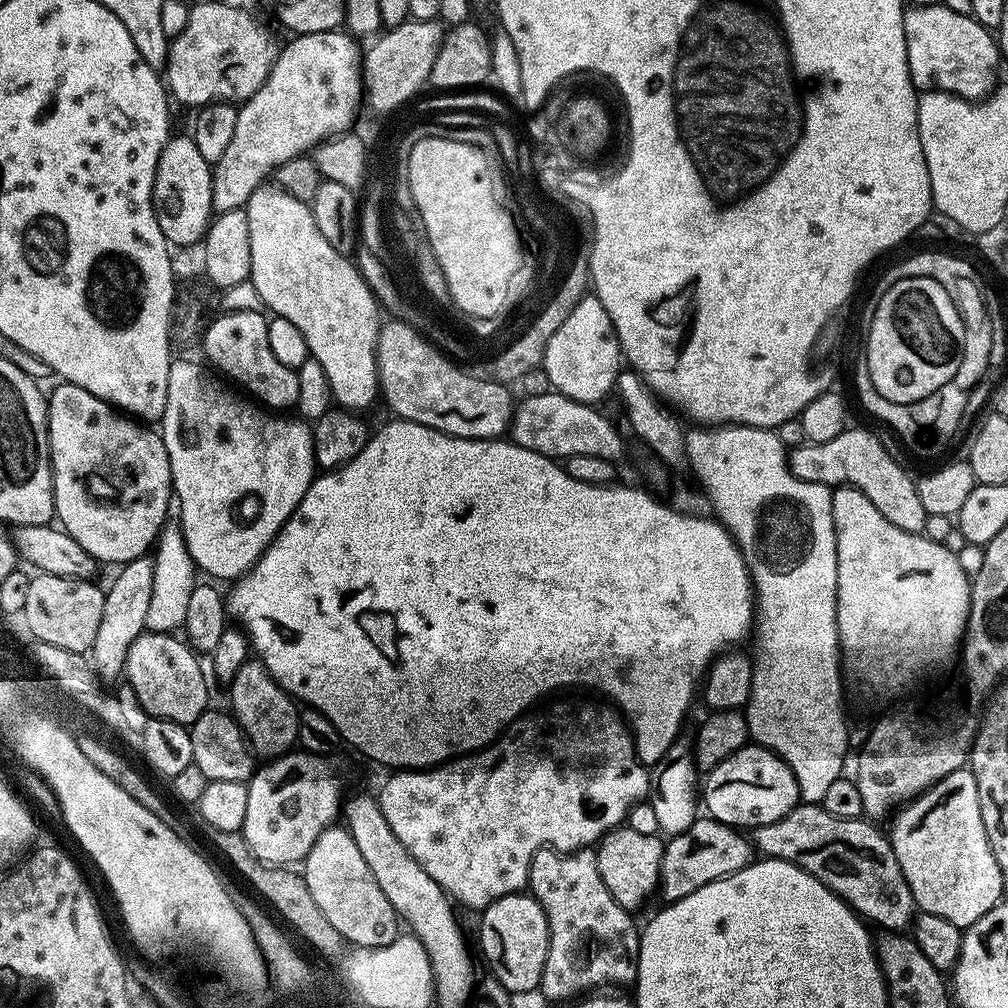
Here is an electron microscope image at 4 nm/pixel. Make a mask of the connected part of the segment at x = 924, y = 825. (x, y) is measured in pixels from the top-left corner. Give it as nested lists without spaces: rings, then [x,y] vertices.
[[[965,766],[954,770],[954,774],[946,774],[946,778],[907,801],[891,820],[892,849],[919,911],[938,914],[938,918],[946,918],[946,922],[954,922],[954,926],[963,930],[978,922],[978,918],[982,918],[982,914],[986,914],[994,905],[1001,903],[1003,896],[1000,895],[1006,892],[1002,886],[1002,870],[998,870],[994,850],[990,850],[990,842],[986,838],[986,826],[982,826],[978,786],[971,767]]]

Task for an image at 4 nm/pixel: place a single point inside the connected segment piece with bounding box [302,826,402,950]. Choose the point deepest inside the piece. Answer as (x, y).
(343, 887)

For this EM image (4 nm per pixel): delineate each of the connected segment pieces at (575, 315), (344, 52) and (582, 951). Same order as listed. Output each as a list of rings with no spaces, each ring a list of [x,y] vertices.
[[[585,294],[579,300],[547,343],[541,367],[555,391],[583,404],[599,403],[598,400],[615,389],[616,380],[622,371],[622,353],[610,316],[597,296]]]
[[[347,31],[305,32],[291,37],[292,41],[281,47],[274,66],[262,82],[260,89],[238,108],[238,123],[222,158],[212,165],[212,206],[217,213],[244,208],[250,194],[275,173],[278,166],[290,162],[290,158],[311,153],[334,136],[347,133],[360,112],[364,100],[362,75],[362,48]]]
[[[539,848],[528,867],[527,887],[548,919],[548,953],[539,995],[548,1000],[571,1001],[587,993],[587,988],[600,990],[603,984],[631,985],[635,981],[640,953],[638,924],[636,928],[628,917],[629,909],[618,906],[610,890],[606,890],[592,848],[574,852]]]

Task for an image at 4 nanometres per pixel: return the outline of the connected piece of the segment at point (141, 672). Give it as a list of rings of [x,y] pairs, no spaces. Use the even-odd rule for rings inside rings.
[[[141,632],[139,638],[128,647],[128,657],[124,663],[126,684],[133,688],[149,717],[191,726],[209,707],[208,684],[196,661],[199,660],[197,653],[183,639],[176,638],[166,632]]]

